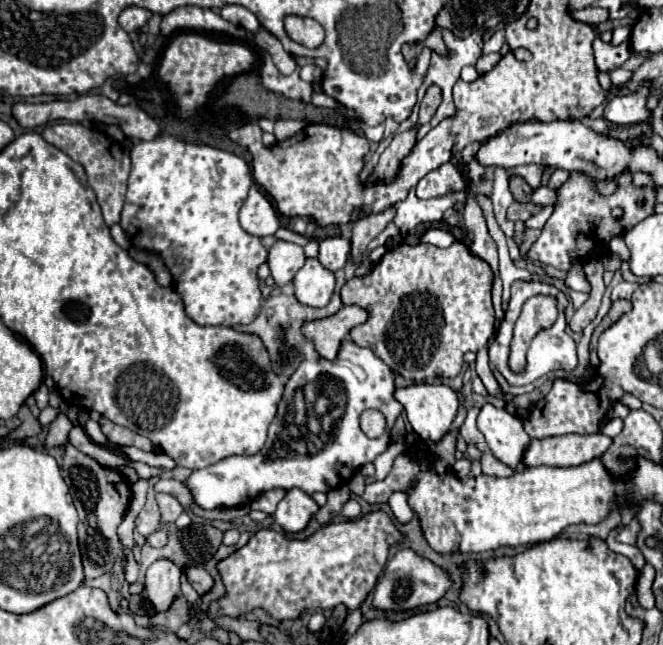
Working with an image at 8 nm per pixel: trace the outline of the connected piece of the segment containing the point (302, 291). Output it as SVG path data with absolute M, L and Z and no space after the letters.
M306 259L292 283L296 289L296 299L302 305L326 307L334 291L334 273L324 269L318 259Z

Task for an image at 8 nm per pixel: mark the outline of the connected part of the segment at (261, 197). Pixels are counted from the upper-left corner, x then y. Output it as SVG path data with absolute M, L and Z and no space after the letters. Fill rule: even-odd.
M256 183L252 185L248 199L240 209L240 225L244 231L256 237L274 235L280 229L280 217L274 211L272 201L258 189Z

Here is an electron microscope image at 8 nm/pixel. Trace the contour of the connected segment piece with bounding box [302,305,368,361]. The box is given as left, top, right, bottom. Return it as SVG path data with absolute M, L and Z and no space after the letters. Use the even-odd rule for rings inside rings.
M348 305L348 307L342 307L332 317L306 323L302 327L302 331L304 331L304 335L308 339L314 341L316 351L324 359L334 361L336 355L338 355L338 349L340 349L342 341L350 333L350 329L354 329L356 325L362 325L364 321L368 321L368 313L364 309L360 309L358 305Z

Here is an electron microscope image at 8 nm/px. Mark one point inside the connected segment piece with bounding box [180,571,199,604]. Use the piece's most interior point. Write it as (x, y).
(187, 590)

